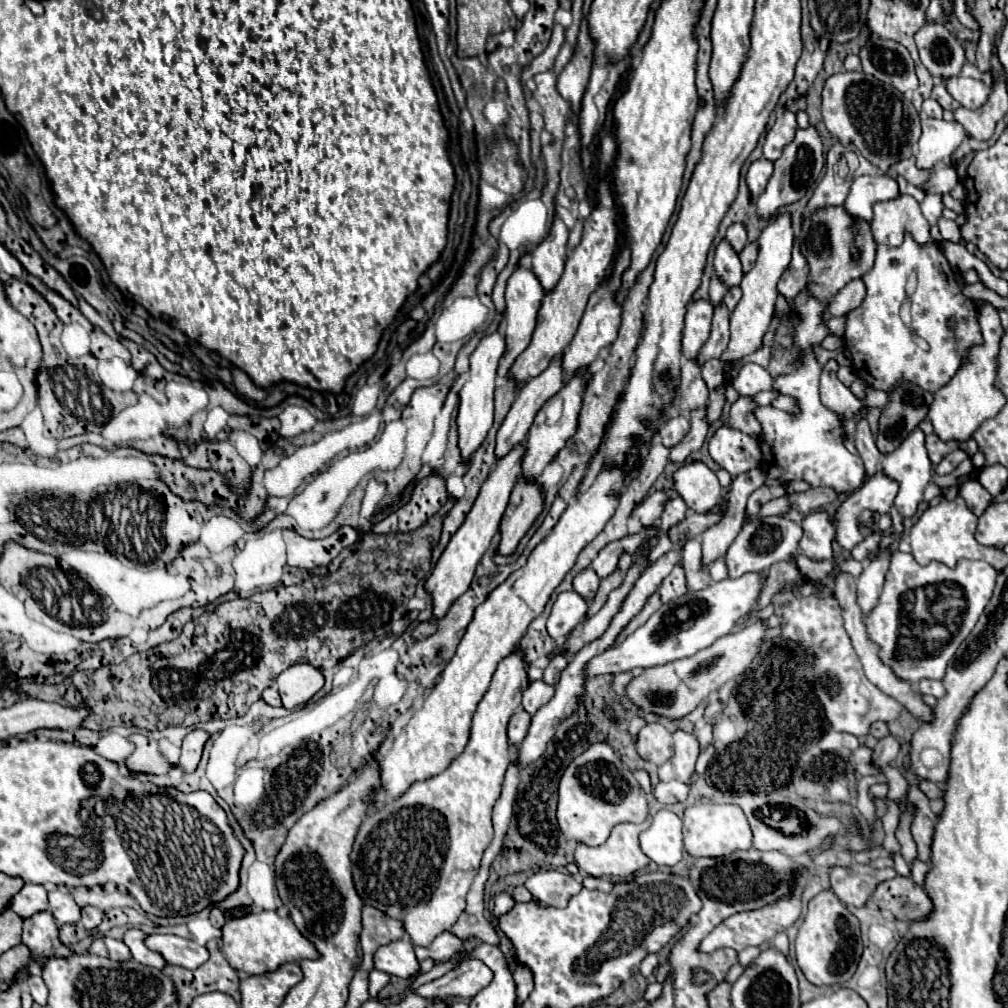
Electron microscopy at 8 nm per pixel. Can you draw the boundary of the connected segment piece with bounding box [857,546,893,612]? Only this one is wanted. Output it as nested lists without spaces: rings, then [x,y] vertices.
[[[891,546],[879,548],[877,556],[869,562],[869,566],[857,578],[857,604],[861,606],[863,612],[869,612],[871,608],[875,608],[879,600],[883,580],[891,562],[891,554],[893,554]]]

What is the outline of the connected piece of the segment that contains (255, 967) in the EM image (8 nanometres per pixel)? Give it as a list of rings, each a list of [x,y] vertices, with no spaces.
[[[269,910],[227,920],[221,932],[223,932],[221,952],[225,954],[225,960],[235,970],[243,970],[247,974],[263,974],[263,972],[275,970],[279,964],[285,964],[285,962],[299,962],[303,958],[319,956],[315,952],[315,946],[301,936],[301,932],[295,928],[289,916],[281,918],[277,912],[269,912]]]

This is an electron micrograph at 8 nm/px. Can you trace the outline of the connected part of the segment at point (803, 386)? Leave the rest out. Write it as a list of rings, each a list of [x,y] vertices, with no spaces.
[[[803,290],[791,304],[793,310],[801,314],[799,322],[793,322],[795,328],[795,344],[801,348],[801,362],[799,368],[791,374],[779,376],[773,382],[773,388],[779,390],[779,394],[789,394],[797,398],[799,402],[799,414],[791,416],[783,410],[769,406],[759,406],[755,410],[757,420],[763,426],[759,444],[763,452],[763,470],[769,478],[777,478],[783,482],[789,480],[807,480],[811,486],[831,486],[837,492],[853,492],[857,490],[865,480],[865,468],[863,460],[855,454],[851,454],[843,446],[843,426],[841,420],[827,410],[819,400],[819,374],[821,368],[813,356],[811,346],[821,344],[821,340],[829,334],[827,326],[823,324],[823,308],[825,304],[817,302]]]

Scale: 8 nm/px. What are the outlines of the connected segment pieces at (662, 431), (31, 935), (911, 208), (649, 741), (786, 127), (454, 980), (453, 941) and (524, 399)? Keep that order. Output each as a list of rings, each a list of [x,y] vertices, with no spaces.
[[[673,416],[659,428],[659,436],[663,438],[663,444],[667,448],[673,448],[675,444],[679,444],[687,432],[689,432],[689,418],[685,416]]]
[[[43,910],[43,912],[37,912],[23,920],[21,940],[23,940],[23,944],[29,946],[33,958],[51,956],[55,952],[57,938],[59,938],[59,932],[57,932],[57,924],[55,924],[55,918],[51,916],[51,912]]]
[[[905,194],[873,206],[871,230],[877,244],[899,246],[903,242],[903,232],[911,232],[911,236],[921,244],[931,240],[929,222],[921,212],[919,202]]]
[[[659,722],[645,724],[633,738],[633,744],[637,754],[655,766],[665,764],[671,758],[671,734]]]
[[[783,108],[777,118],[775,124],[769,128],[767,136],[765,136],[765,144],[763,144],[763,156],[767,160],[777,160],[781,156],[781,150],[785,144],[791,142],[791,136],[795,136],[795,114],[789,112],[787,108]]]
[[[477,958],[461,960],[459,968],[423,984],[417,994],[425,998],[473,998],[493,980],[493,972]]]
[[[443,932],[441,936],[437,936],[427,948],[415,948],[417,952],[417,960],[423,962],[425,958],[431,958],[433,962],[443,962],[447,958],[451,958],[463,940],[459,940],[457,936],[453,936],[451,932]]]
[[[561,356],[553,360],[553,364],[541,372],[539,376],[531,378],[517,394],[507,418],[503,420],[497,432],[497,446],[495,456],[507,456],[519,442],[525,440],[537,412],[541,406],[555,396],[563,388],[563,374],[561,374]]]

